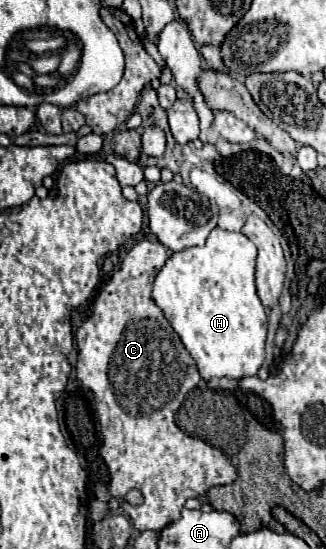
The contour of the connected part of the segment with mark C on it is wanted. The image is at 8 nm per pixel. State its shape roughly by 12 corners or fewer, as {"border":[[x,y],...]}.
{"border":[[136,243],[76,331],[110,493],[162,531],[228,485],[174,423],[200,375],[150,297],[168,249]]}

